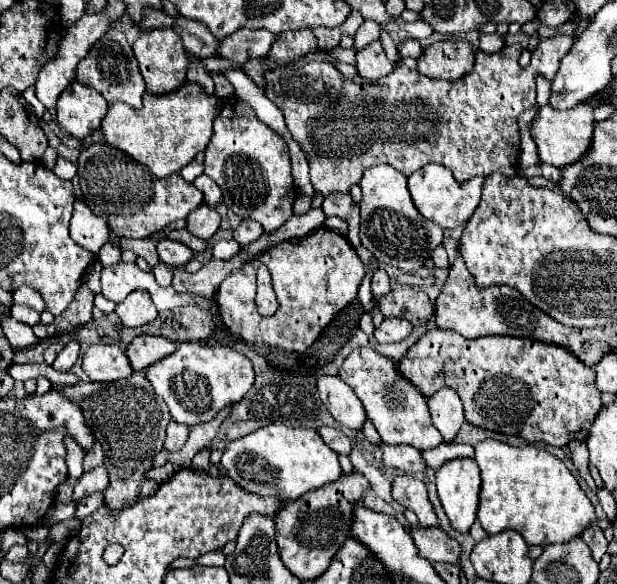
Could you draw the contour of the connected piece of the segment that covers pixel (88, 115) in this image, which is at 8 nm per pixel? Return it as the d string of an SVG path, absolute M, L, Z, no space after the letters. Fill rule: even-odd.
M73 81L57 101L57 123L73 137L85 139L99 129L107 101L93 87Z

